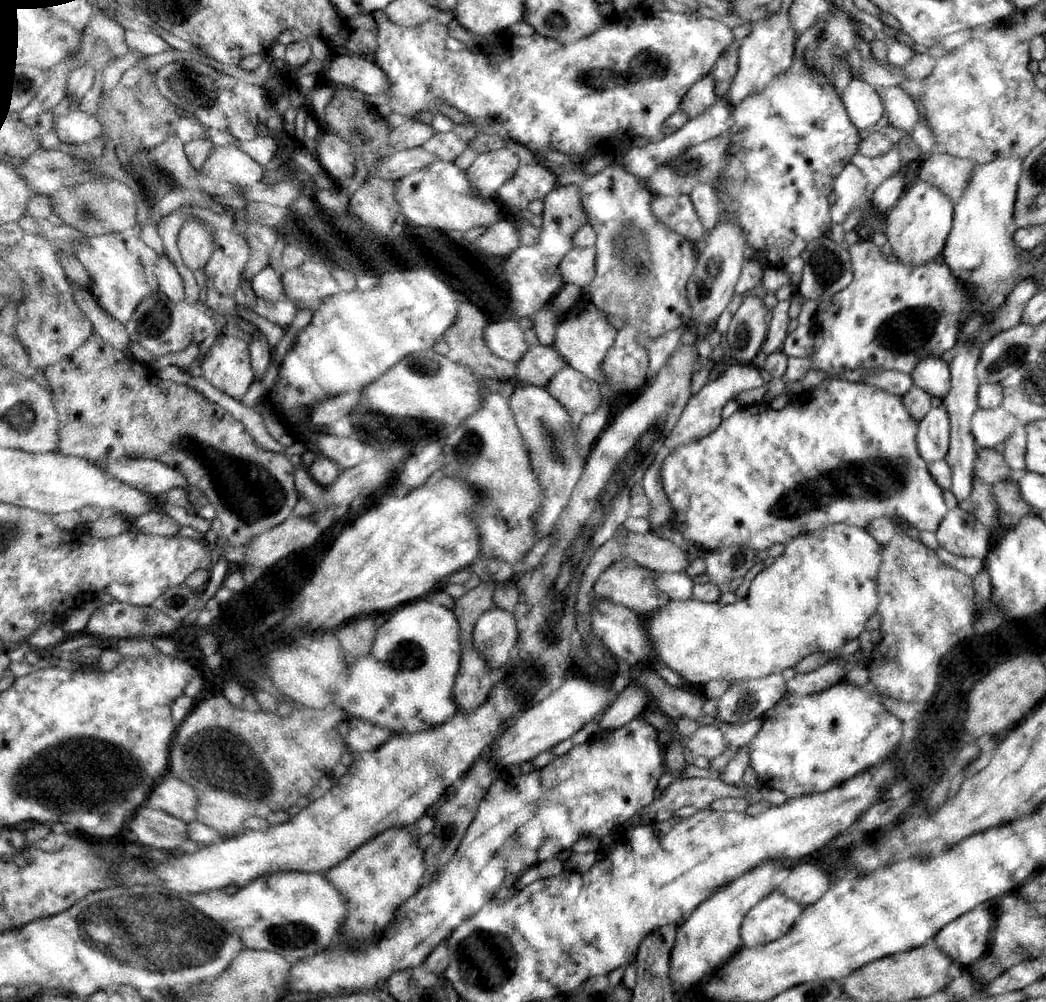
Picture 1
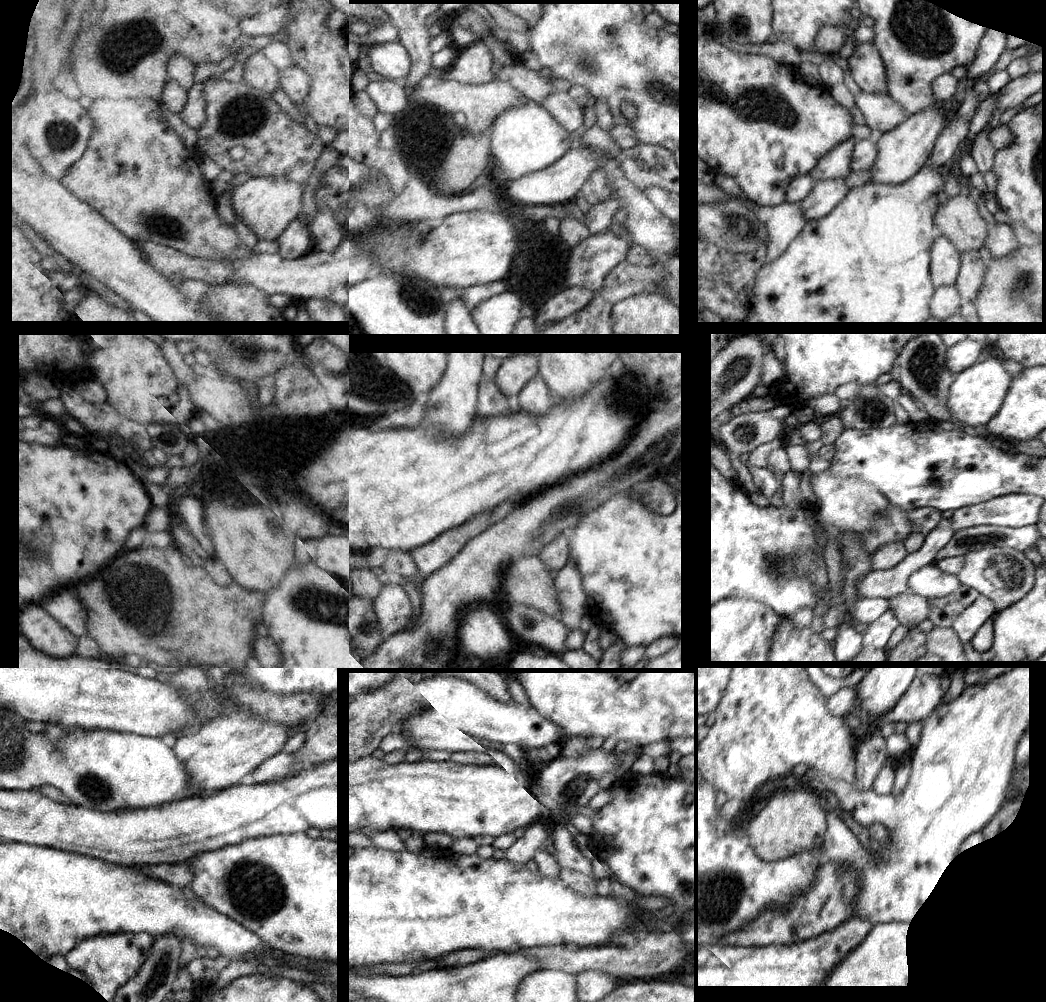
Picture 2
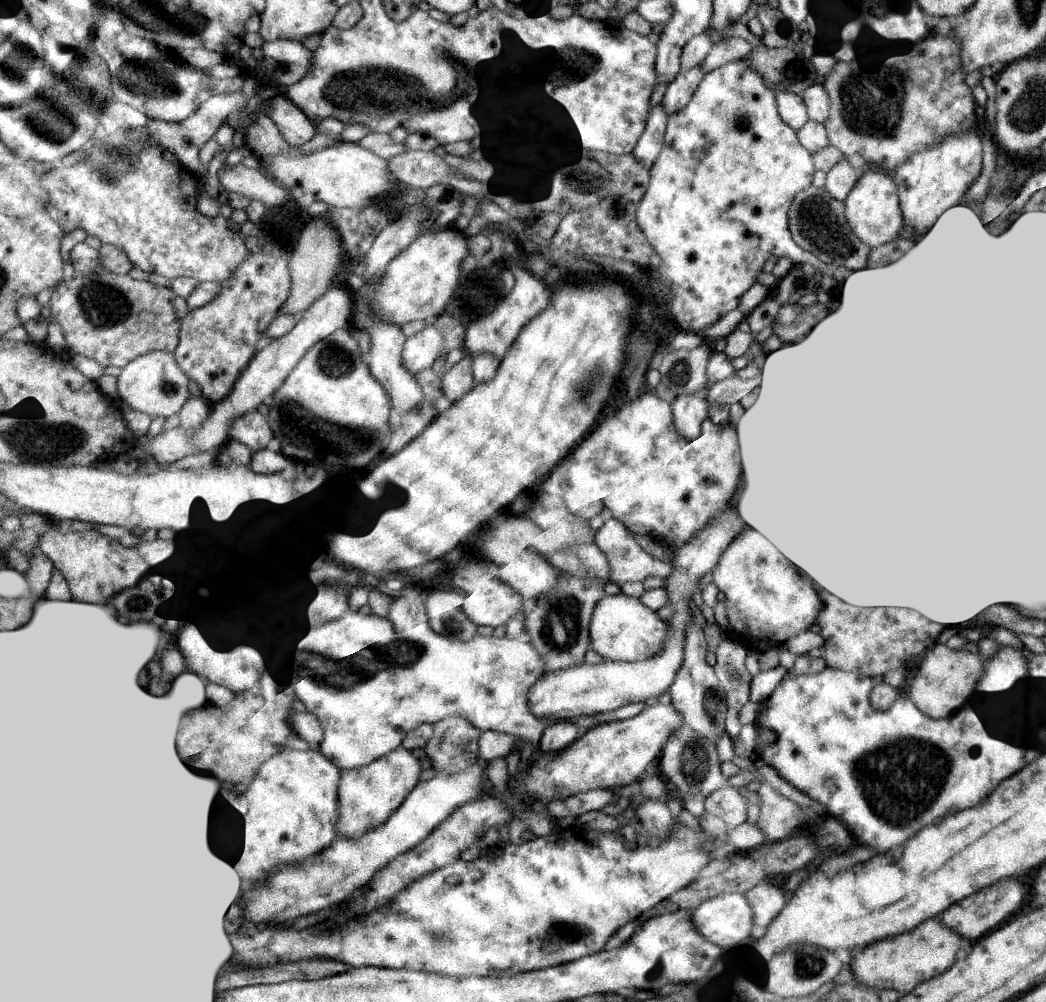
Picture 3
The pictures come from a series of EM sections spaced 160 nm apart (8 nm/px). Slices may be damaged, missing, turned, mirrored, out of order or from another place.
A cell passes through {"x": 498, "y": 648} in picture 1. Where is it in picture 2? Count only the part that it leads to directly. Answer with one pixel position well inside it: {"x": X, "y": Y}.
{"x": 393, "y": 607}

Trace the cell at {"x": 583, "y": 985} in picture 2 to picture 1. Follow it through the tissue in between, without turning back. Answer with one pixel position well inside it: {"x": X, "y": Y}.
{"x": 805, "y": 883}

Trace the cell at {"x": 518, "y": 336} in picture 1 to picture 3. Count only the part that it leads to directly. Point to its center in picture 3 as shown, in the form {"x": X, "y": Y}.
{"x": 422, "y": 351}

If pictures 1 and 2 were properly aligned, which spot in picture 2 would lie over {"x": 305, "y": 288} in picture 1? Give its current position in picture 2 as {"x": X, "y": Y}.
{"x": 369, "y": 182}

